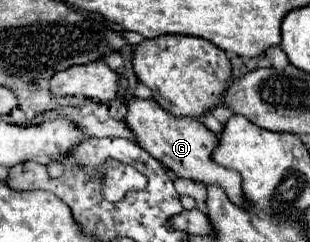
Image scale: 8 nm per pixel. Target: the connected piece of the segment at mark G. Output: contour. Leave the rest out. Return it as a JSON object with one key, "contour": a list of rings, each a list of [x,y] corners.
{"contour":[[[132,99],[126,105],[126,115],[124,115],[126,125],[134,133],[136,143],[146,149],[154,159],[158,159],[166,169],[174,171],[178,177],[202,181],[202,183],[216,183],[222,185],[228,197],[236,203],[244,203],[242,189],[240,189],[240,173],[224,169],[216,165],[210,155],[212,149],[216,147],[216,135],[208,131],[198,119],[194,117],[174,117],[170,111],[166,111],[162,105],[158,105],[154,99]]]}

